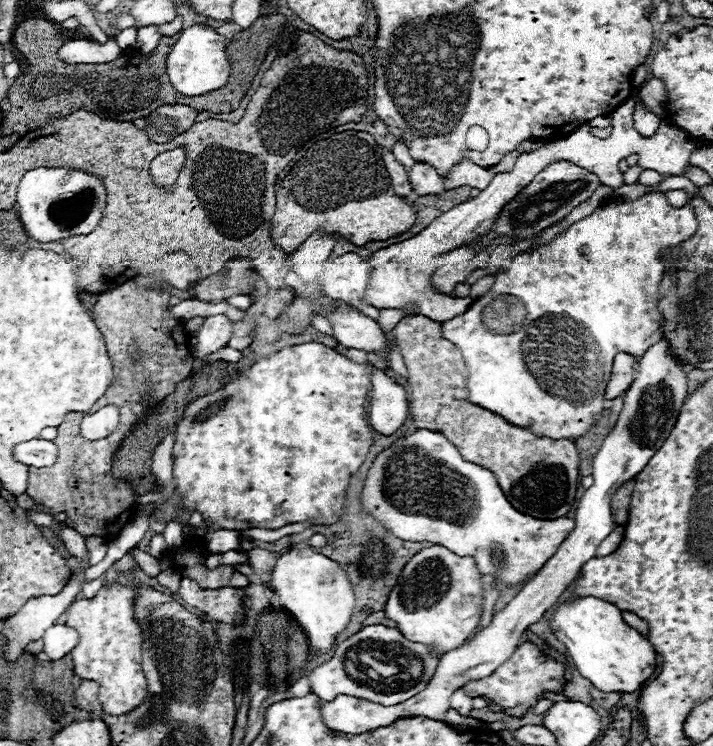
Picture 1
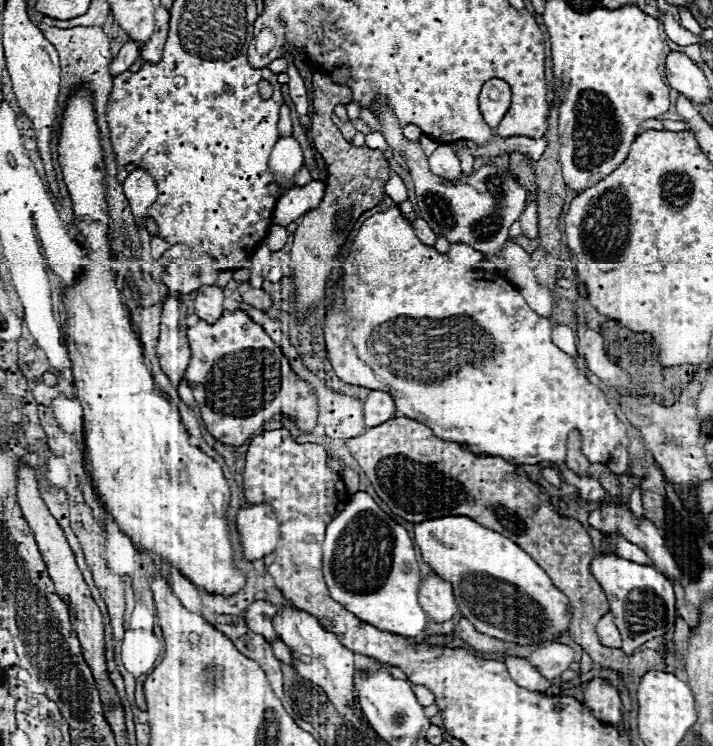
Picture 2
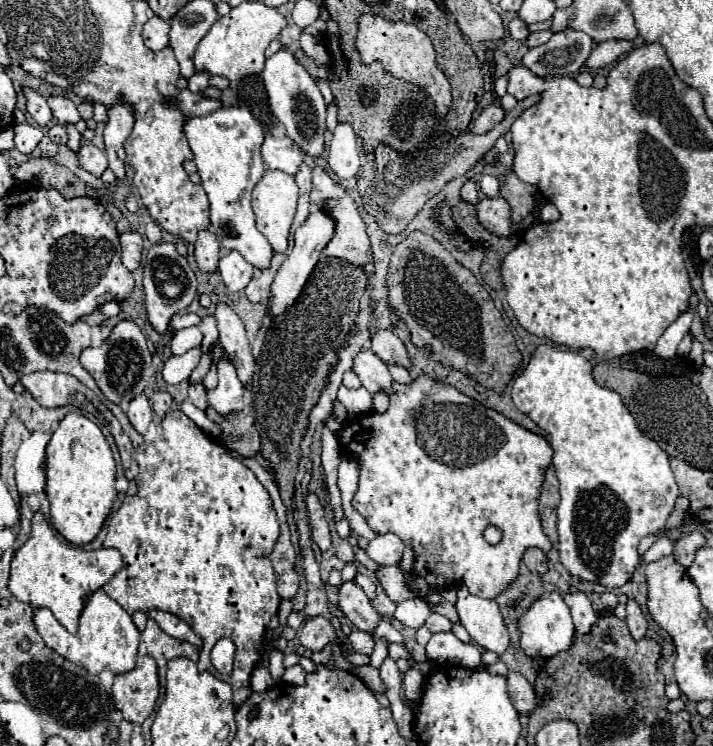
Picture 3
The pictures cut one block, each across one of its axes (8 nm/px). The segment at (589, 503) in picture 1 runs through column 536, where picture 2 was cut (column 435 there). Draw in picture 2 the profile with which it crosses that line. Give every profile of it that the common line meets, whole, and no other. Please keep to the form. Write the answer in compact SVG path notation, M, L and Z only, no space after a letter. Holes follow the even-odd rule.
M434 572L422 578L418 600L420 600L420 606L434 622L446 622L458 612L452 584Z

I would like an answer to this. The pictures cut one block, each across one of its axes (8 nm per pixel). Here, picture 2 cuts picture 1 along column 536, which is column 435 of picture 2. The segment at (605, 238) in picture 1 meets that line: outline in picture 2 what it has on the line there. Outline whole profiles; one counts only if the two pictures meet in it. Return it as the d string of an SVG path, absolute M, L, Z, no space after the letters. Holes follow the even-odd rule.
M388 206L384 212L378 212L374 216L370 216L362 228L358 230L358 236L352 244L352 248L343 257L341 270L344 272L342 276L342 288L336 292L336 304L334 304L334 310L326 314L326 320L324 320L324 338L326 338L326 348L328 348L328 358L330 358L330 364L334 368L334 372L338 374L340 380L348 382L348 384L354 384L354 386L364 386L364 388L370 388L370 390L382 390L382 392L390 392L394 402L396 402L396 410L400 414L404 414L406 418L410 420L416 420L416 422L422 422L422 424L428 424L434 434L440 438L440 440L446 440L446 442L456 442L456 444L462 444L466 446L472 454L478 454L478 456L500 456L504 458L506 462L510 464L536 464L536 462L542 462L542 460L548 460L548 462L554 462L558 466L558 470L562 472L562 476L566 478L566 482L574 488L578 488L580 496L586 500L586 502L594 502L594 504L602 504L604 498L606 498L606 490L600 486L600 482L596 482L594 478L588 478L588 476L576 476L574 472L570 472L566 468L566 440L568 440L568 432L578 428L580 434L582 434L582 452L584 456L592 462L592 464L608 464L612 452L618 448L618 446L630 446L630 440L628 440L628 430L626 430L626 424L616 416L616 410L614 406L610 404L606 392L592 384L584 372L580 372L576 368L576 356L570 356L570 354L564 354L558 346L552 344L552 328L554 326L560 326L560 324L576 324L576 318L578 318L578 308L576 308L576 302L570 302L570 300L560 300L556 298L554 300L554 308L552 308L552 316L546 318L546 316L540 316L536 314L526 302L524 298L520 296L520 292L510 284L506 282L502 276L498 274L490 274L490 276L482 276L480 272L458 272L452 268L452 262L448 260L446 254L438 252L434 246L426 246L422 244L416 234L414 234L414 228L412 224L402 216L400 208L398 206Z

